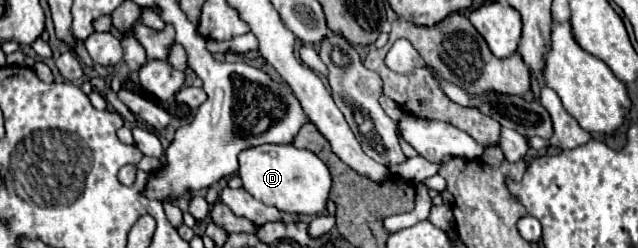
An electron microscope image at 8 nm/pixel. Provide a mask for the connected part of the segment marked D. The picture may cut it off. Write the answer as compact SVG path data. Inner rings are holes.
M258 145L244 149L238 155L238 163L244 189L258 201L274 205L284 213L316 215L324 211L332 179L328 167L312 151L296 149L294 145Z

